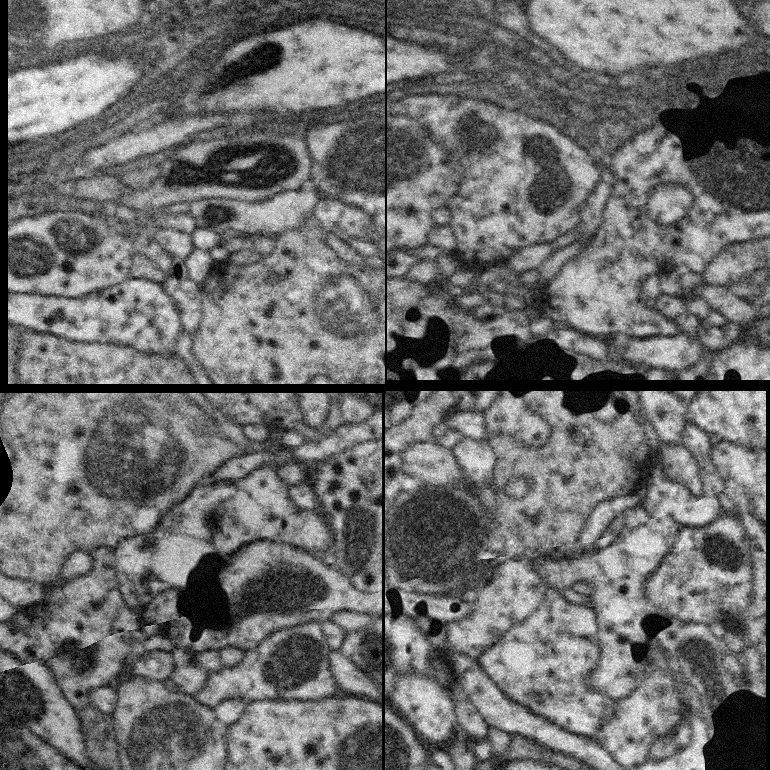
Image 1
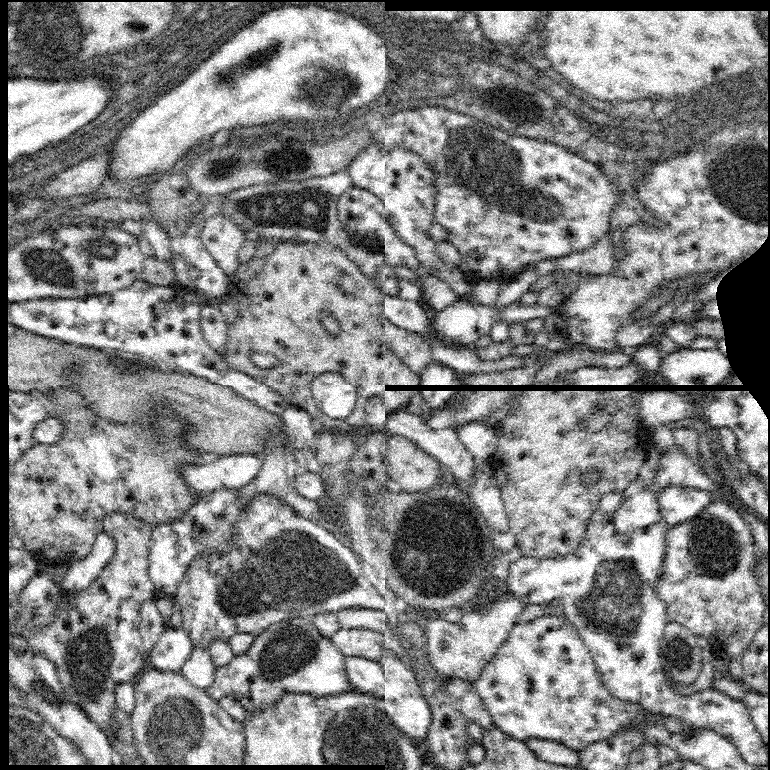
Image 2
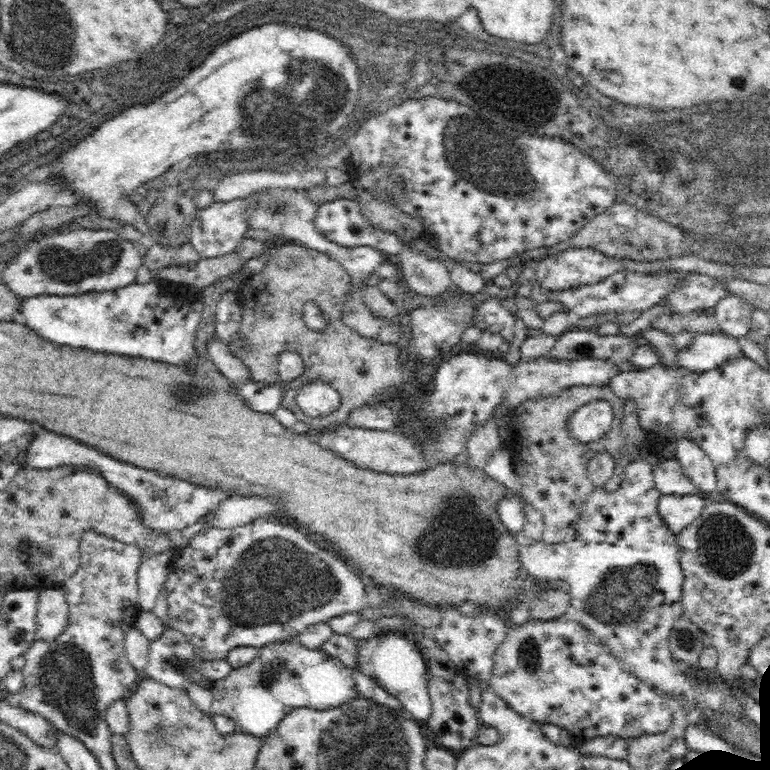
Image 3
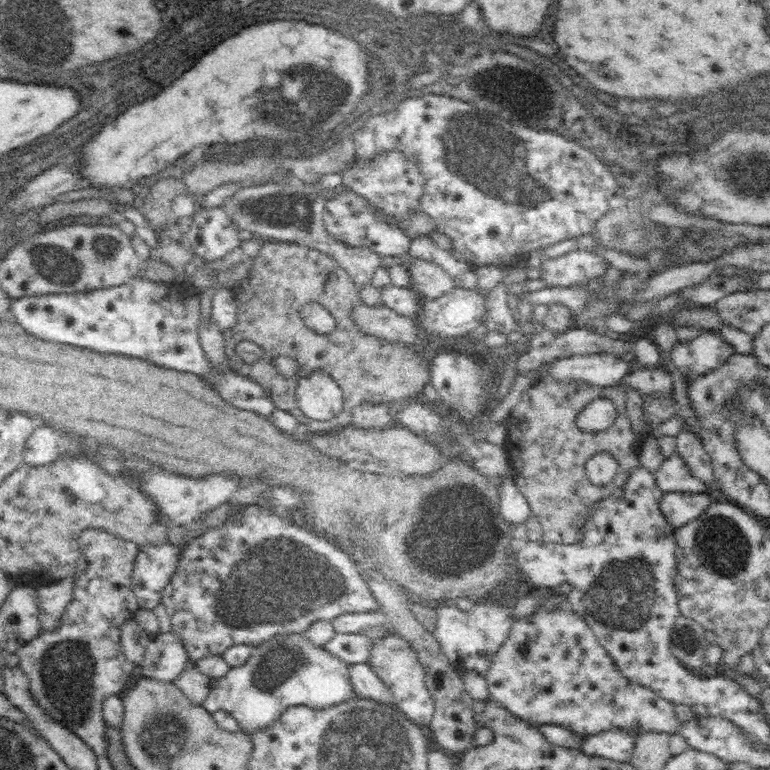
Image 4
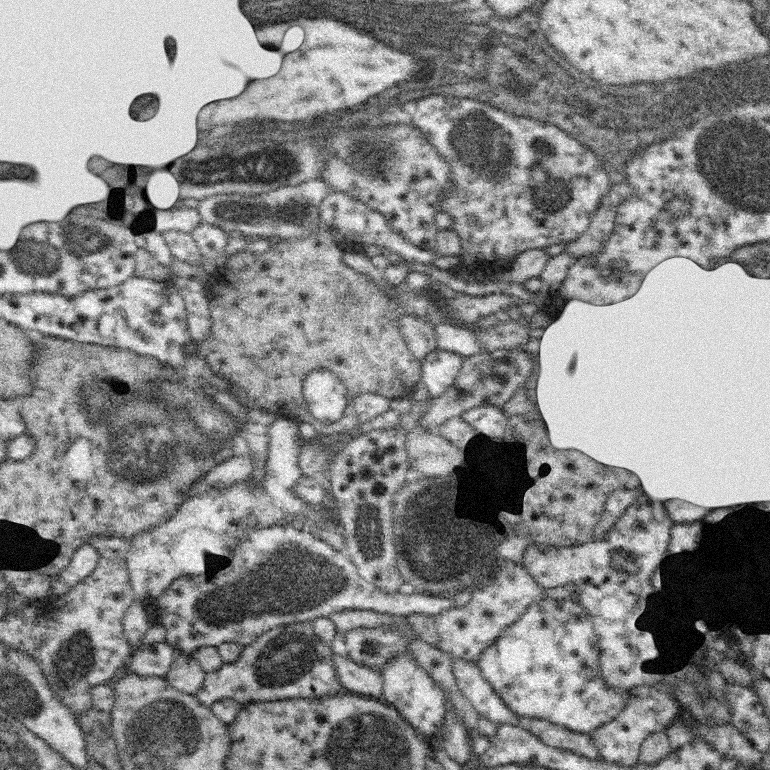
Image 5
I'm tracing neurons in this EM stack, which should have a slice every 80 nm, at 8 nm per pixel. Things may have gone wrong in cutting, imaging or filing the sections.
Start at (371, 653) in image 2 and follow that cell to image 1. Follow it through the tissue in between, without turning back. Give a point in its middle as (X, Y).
(392, 643)

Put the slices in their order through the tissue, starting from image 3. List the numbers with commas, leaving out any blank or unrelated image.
3, 4, 2, 5, 1

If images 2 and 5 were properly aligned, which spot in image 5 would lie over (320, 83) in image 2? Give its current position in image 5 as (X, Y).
(303, 94)

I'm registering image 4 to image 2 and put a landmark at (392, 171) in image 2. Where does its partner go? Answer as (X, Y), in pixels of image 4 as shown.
(390, 163)

